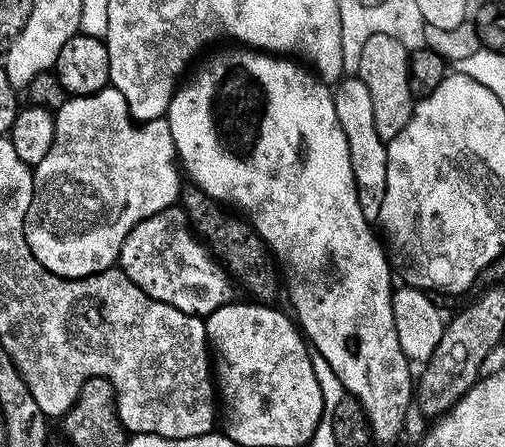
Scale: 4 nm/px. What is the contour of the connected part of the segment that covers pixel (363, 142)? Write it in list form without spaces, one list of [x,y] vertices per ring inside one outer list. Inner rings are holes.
[[[357,76],[343,77],[342,81],[333,87],[333,92],[336,120],[340,120],[344,136],[348,136],[348,156],[352,160],[352,176],[356,180],[360,212],[364,212],[366,219],[374,224],[380,216],[380,204],[384,204],[384,188],[388,184],[388,156],[386,143],[382,142],[376,132],[371,93],[364,81]]]

